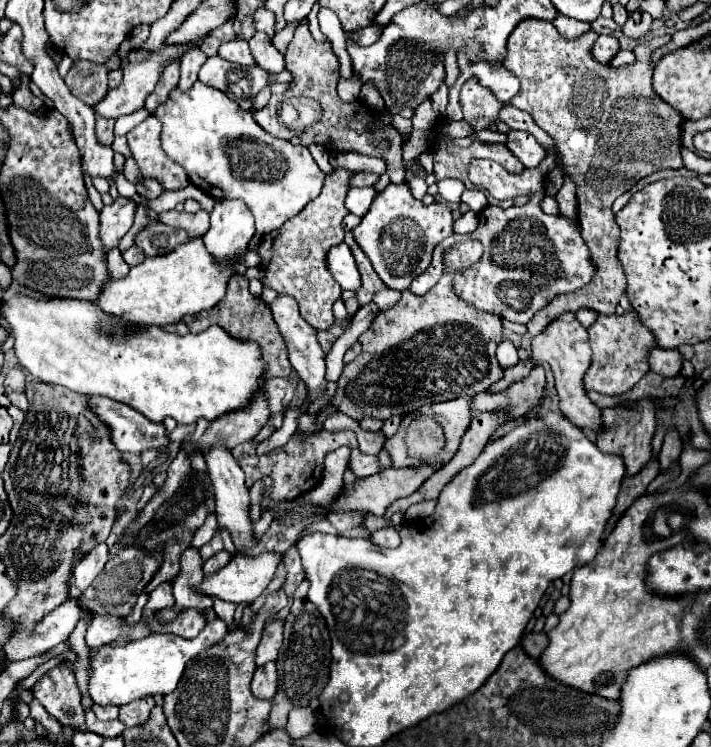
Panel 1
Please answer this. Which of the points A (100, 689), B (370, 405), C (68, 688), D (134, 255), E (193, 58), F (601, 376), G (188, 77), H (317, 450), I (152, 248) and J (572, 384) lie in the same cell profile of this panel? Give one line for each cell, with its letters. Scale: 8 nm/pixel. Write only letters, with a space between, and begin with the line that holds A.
A
B
C
D
E G
F
H
I
J

